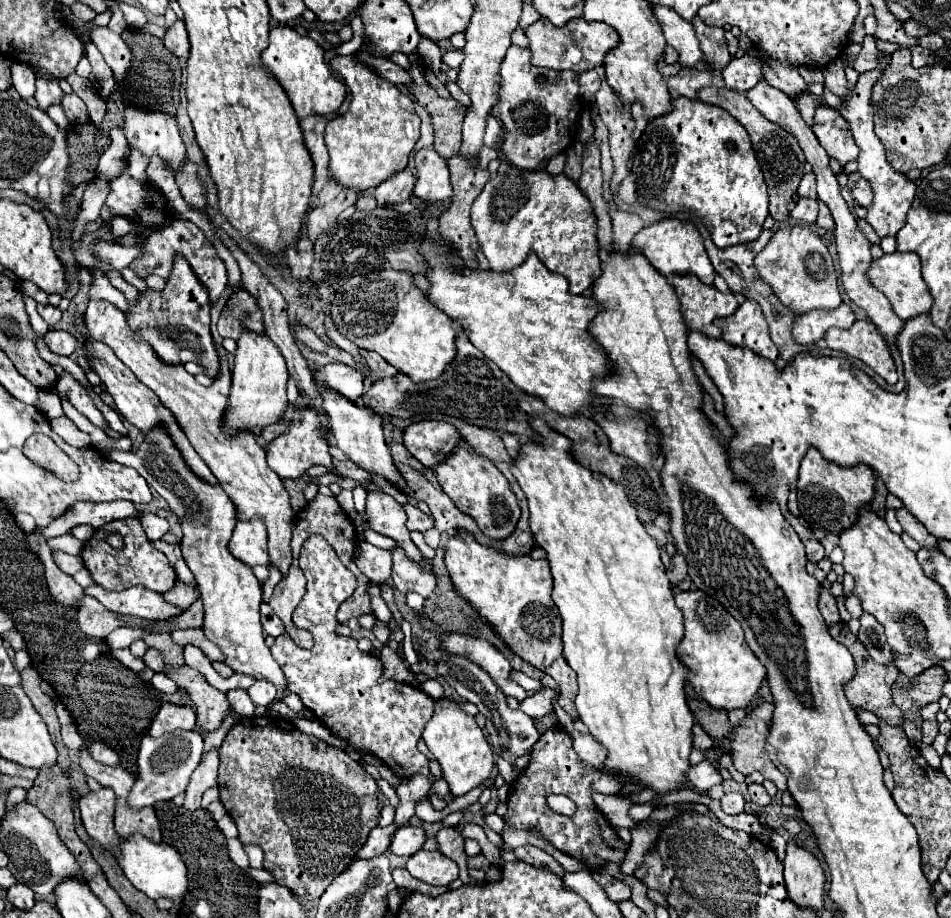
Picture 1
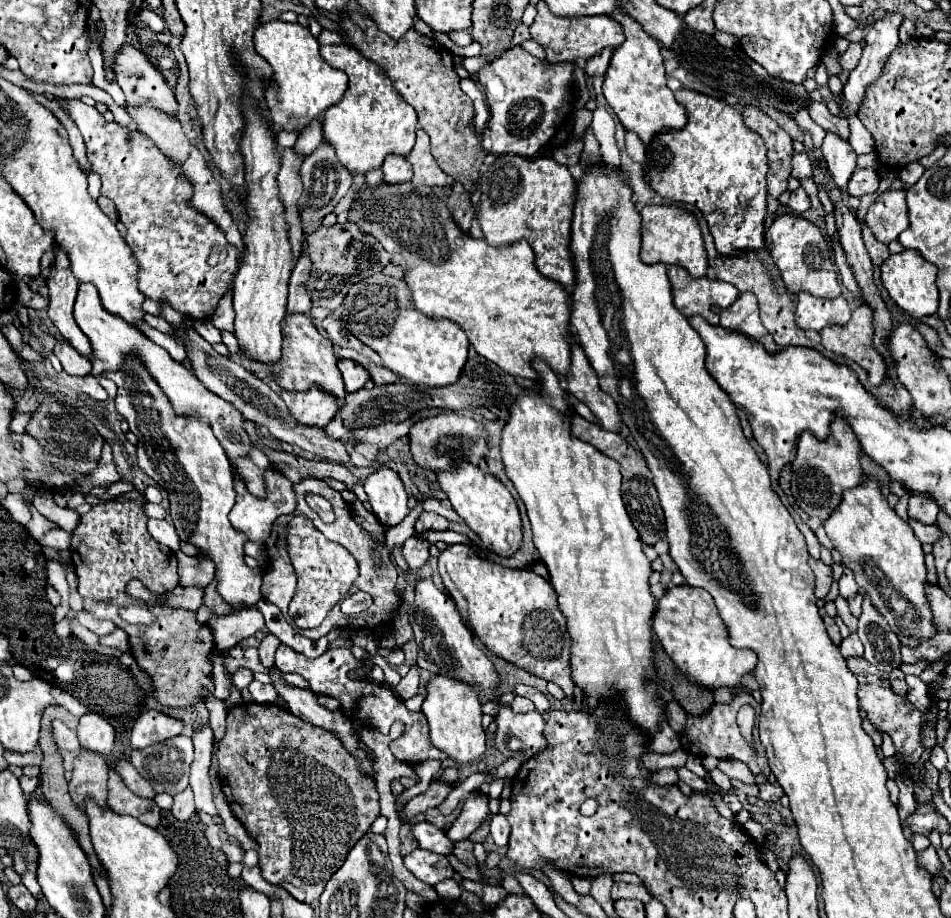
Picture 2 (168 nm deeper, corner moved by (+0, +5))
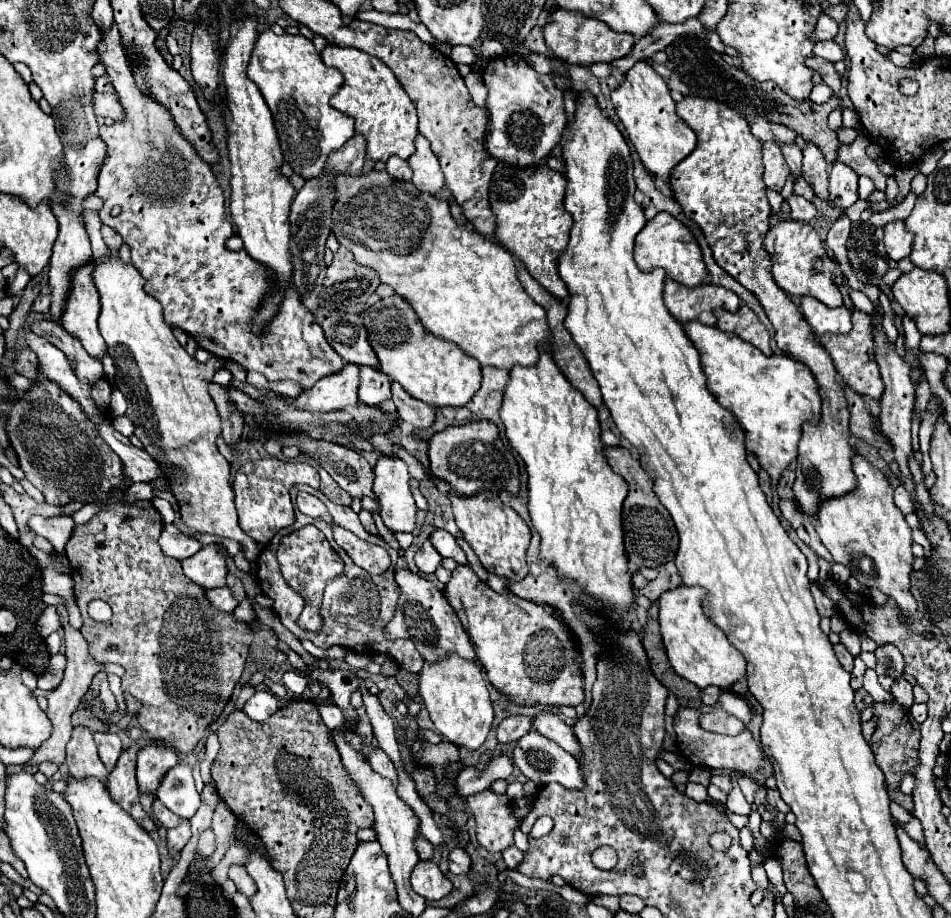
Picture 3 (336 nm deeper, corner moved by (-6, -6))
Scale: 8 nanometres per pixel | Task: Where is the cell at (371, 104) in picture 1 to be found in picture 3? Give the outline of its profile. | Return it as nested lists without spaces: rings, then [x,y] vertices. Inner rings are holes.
[[[328,43],[322,53],[322,61],[328,67],[336,67],[344,75],[344,83],[330,99],[330,105],[344,115],[354,117],[356,133],[366,137],[366,153],[372,161],[388,161],[392,155],[408,159],[414,153],[414,137],[418,135],[416,107],[392,75],[392,71],[376,57],[362,53],[360,49],[344,49]]]

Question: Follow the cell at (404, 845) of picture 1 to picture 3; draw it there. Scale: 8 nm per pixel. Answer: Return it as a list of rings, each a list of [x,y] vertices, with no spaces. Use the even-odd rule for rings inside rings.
[[[456,847],[456,849],[450,851],[448,869],[450,869],[450,873],[454,873],[454,875],[464,875],[464,873],[468,873],[468,871],[472,869],[472,859],[470,859],[470,855],[466,853],[466,849]]]

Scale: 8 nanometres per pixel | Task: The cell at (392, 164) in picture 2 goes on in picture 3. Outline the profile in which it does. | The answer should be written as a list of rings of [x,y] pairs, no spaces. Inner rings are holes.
[[[390,157],[386,161],[386,171],[394,177],[394,179],[400,179],[400,181],[410,181],[412,179],[412,171],[408,167],[408,161],[406,159],[400,159],[400,157]]]

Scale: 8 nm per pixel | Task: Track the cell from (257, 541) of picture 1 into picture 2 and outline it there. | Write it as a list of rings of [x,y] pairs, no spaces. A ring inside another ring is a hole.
[[[266,470],[264,480],[266,480],[266,486],[268,486],[268,496],[266,496],[266,498],[256,498],[256,496],[252,496],[252,494],[246,490],[244,482],[236,476],[236,494],[238,494],[238,496],[236,496],[236,506],[234,506],[232,512],[230,512],[230,522],[232,522],[232,526],[234,526],[238,532],[246,534],[248,540],[258,542],[258,544],[264,544],[264,540],[268,540],[270,530],[272,530],[272,524],[274,524],[274,520],[276,520],[278,516],[290,514],[290,512],[296,508],[294,484],[292,484],[286,476],[276,474],[274,470]]]

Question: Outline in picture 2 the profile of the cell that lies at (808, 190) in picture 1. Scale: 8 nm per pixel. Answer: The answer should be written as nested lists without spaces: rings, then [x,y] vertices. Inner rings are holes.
[[[792,154],[792,176],[802,180],[802,178],[810,178],[812,176],[812,162],[808,158],[808,154]]]

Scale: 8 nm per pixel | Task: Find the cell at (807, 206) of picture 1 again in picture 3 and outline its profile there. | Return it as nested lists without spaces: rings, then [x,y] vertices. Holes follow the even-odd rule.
[[[792,193],[790,197],[788,197],[788,203],[790,203],[790,215],[792,215],[792,219],[796,219],[796,221],[812,221],[814,219],[814,215],[816,215],[816,207],[810,203],[810,201],[806,201],[806,199],[802,199],[800,195],[796,195],[796,193]]]

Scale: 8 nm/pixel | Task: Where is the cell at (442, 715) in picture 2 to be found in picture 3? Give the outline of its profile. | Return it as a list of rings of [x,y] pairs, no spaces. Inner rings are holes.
[[[444,655],[434,663],[424,661],[418,673],[418,691],[442,737],[468,749],[478,749],[484,743],[492,725],[492,701],[478,661],[468,661],[460,655]]]

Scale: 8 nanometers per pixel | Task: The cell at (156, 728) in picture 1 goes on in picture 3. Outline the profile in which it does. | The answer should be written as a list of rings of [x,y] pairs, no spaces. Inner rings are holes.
[[[146,745],[138,753],[138,769],[136,769],[140,793],[156,795],[156,789],[158,789],[158,783],[162,781],[164,771],[168,771],[176,763],[178,763],[178,757],[172,749],[160,747],[160,745],[156,745],[156,747]]]

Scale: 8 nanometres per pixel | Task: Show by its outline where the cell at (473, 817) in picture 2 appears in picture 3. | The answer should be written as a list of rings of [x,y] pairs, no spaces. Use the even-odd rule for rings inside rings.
[[[486,789],[468,797],[468,805],[476,817],[476,837],[488,851],[504,851],[514,845],[514,831],[520,827],[520,819],[512,811],[512,801],[506,795],[496,795]]]

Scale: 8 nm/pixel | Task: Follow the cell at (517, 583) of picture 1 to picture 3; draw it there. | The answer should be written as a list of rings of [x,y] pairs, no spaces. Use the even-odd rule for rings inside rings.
[[[458,565],[452,573],[444,589],[444,597],[456,611],[464,631],[470,635],[478,661],[484,665],[488,681],[494,685],[496,691],[506,695],[510,703],[520,707],[528,705],[552,705],[552,707],[578,707],[584,701],[582,693],[582,671],[578,663],[578,651],[574,639],[570,639],[570,631],[560,621],[556,611],[548,605],[536,605],[526,599],[518,599],[516,595],[500,595],[492,591],[486,583],[482,583],[470,565]]]

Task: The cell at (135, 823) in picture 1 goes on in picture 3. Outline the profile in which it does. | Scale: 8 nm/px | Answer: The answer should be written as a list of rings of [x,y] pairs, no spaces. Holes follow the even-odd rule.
[[[130,743],[122,751],[116,767],[108,775],[108,791],[112,799],[140,823],[142,829],[152,833],[156,831],[156,825],[152,823],[152,819],[140,805],[140,793],[138,793],[138,783],[136,783],[136,755],[140,749],[142,745]]]

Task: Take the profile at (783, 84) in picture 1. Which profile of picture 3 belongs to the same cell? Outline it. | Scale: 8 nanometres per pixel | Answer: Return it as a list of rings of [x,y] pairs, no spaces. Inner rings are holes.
[[[858,131],[858,139],[852,143],[852,145],[840,145],[838,149],[838,159],[842,163],[846,163],[848,167],[852,167],[858,175],[868,175],[876,189],[878,191],[884,191],[886,189],[886,175],[880,173],[876,161],[872,161],[868,155],[866,155],[866,145],[870,143],[866,131]]]

